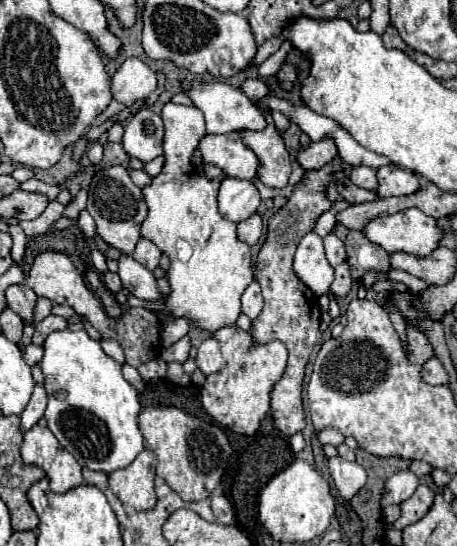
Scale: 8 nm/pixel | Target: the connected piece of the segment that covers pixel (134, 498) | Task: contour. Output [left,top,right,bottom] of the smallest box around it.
[108,450,156,512]

